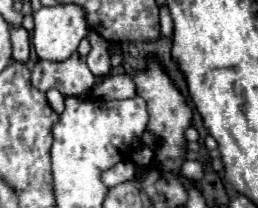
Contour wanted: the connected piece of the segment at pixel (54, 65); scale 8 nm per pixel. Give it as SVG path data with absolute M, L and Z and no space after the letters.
M78 52L62 62L38 60L32 70L32 86L40 92L56 88L62 96L80 96L86 94L94 84L96 78L88 70L86 58Z

